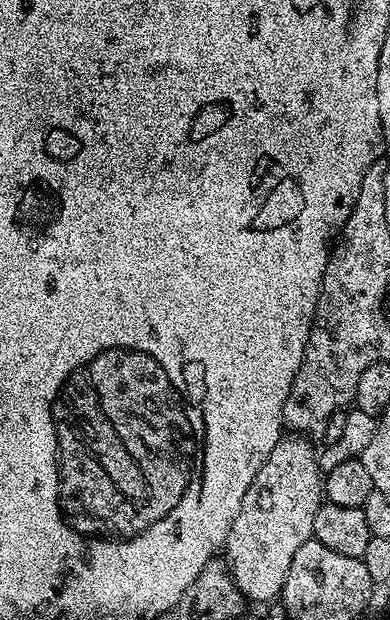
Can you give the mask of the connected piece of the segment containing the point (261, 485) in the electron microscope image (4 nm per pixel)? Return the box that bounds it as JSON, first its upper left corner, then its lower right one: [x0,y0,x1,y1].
[224,435,324,601]

